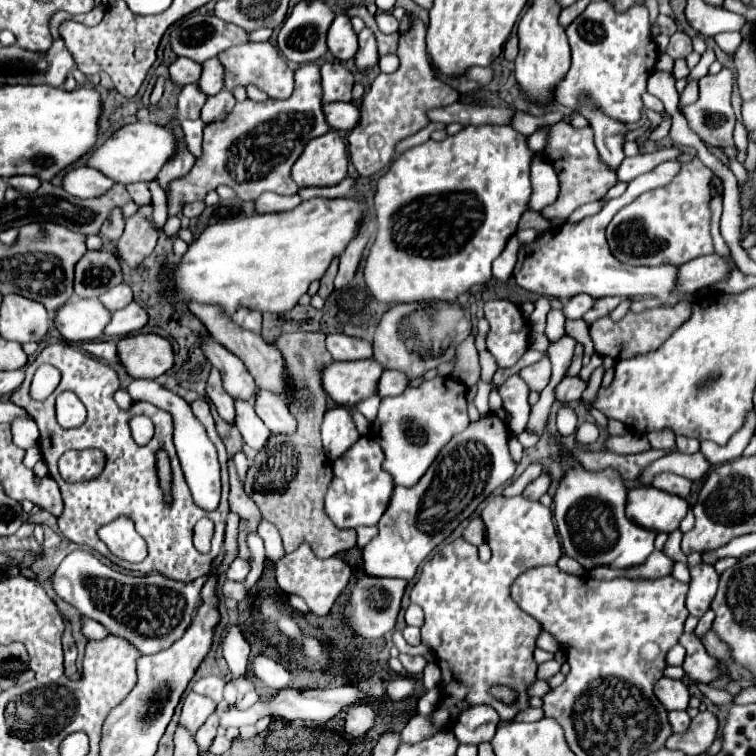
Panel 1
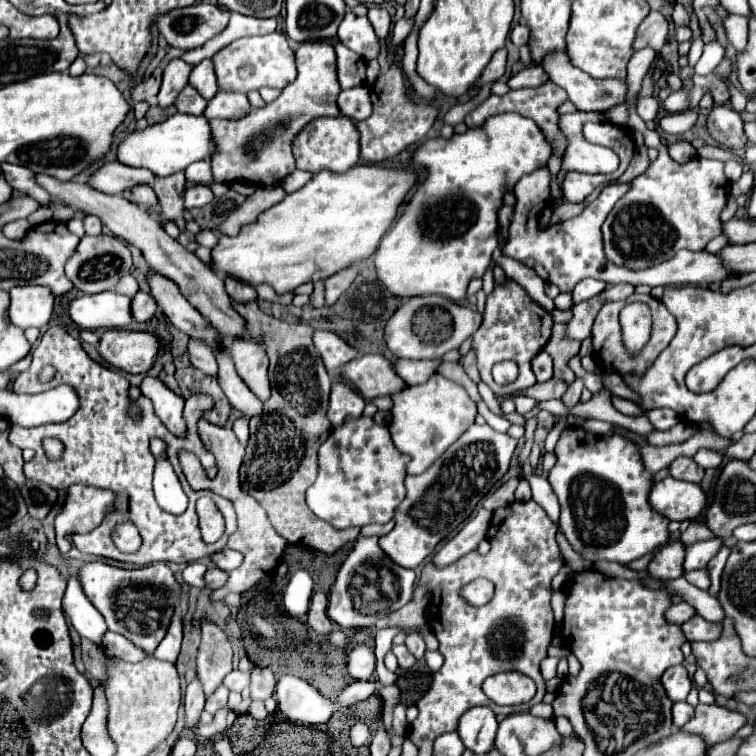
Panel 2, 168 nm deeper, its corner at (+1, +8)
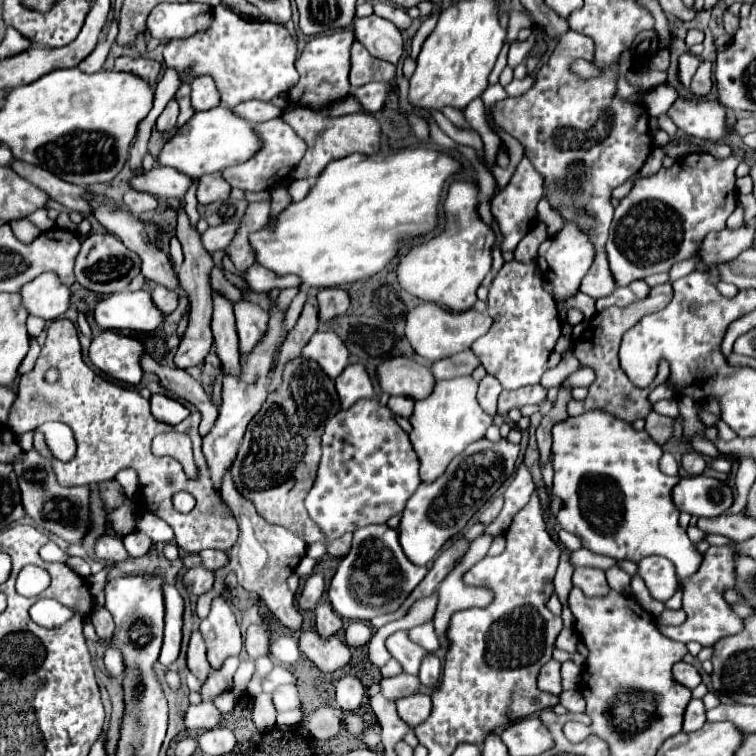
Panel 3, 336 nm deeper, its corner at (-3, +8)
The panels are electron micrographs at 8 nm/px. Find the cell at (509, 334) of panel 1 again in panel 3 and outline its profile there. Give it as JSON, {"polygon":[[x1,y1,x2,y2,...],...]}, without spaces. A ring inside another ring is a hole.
{"polygon":[[505,262,503,268,493,278,493,284,489,286,489,316,493,318,493,326,487,334,477,338,477,342,471,346,473,354,479,358,487,374,495,376,505,390,517,390,529,384,537,384,541,380,541,374,545,372,545,364,549,354,555,348,555,342,561,336,561,320,555,306,553,296,549,296,543,288,543,276,539,274,537,264,521,264,521,262]]}

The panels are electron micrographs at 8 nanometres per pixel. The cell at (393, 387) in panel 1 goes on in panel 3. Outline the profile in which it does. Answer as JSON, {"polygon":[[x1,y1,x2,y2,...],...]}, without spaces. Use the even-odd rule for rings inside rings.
{"polygon":[[463,350,455,356,433,362,429,370,435,376,435,380,447,380,447,378,457,378,457,376,469,376,477,364,479,360,475,358,475,354,471,350]]}

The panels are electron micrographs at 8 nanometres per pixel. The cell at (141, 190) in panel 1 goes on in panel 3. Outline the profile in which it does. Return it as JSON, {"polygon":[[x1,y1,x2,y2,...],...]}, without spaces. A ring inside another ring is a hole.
{"polygon":[[127,190,123,194,123,202,125,206,135,214,143,214,147,210,155,210,157,208,157,198,153,194,147,194,147,192,137,192,137,190]]}

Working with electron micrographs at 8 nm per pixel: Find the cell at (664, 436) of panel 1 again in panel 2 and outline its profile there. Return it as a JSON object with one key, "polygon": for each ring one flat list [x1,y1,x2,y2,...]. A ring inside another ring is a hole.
{"polygon":[[655,408,655,410,649,410,649,412,647,412,647,418,651,420,651,424,653,424,657,430,669,430,669,428,673,428,677,422,681,422,679,414,675,414,671,408]]}

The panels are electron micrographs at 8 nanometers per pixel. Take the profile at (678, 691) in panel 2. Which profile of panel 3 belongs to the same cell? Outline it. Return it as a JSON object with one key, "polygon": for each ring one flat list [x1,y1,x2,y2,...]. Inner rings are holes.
{"polygon":[[677,662,677,664,673,666,673,676,675,676,675,680,677,680,679,684,687,686,689,690,693,690,693,688,697,688,697,686,701,684,699,672,697,672,691,664,687,664,687,662]]}

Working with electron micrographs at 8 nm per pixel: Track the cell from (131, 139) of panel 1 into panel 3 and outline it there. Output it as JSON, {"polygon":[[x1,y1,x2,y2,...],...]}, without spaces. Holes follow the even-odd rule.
{"polygon":[[217,106,207,112,195,112,187,124,177,128,177,132,165,142,163,150,159,152,157,162,187,174,189,178,199,178,233,166,235,162,243,162,255,150,259,150,259,138,255,138,251,124,243,122,243,118,235,118,231,110]]}

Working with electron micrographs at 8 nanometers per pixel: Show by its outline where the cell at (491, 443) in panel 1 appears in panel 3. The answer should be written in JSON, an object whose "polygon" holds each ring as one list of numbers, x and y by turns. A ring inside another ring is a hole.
{"polygon":[[481,438,467,446,461,454,457,454,447,466,445,474,439,476,435,482,431,484,421,482,415,494,407,500,405,510,401,514,399,544,405,556,417,566,425,566,429,560,433,560,441,546,449,538,459,534,467,526,467,522,475,516,479,506,483,506,483,502,487,502,513,474,517,456,519,456,517,444,511,444,505,438,499,442]]}

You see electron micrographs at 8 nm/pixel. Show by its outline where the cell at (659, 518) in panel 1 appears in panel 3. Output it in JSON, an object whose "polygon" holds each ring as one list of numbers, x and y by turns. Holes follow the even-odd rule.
{"polygon":[[693,476,681,478,681,482,673,488,673,502,677,510,691,516,715,518,733,504,733,496,731,490,717,478]]}

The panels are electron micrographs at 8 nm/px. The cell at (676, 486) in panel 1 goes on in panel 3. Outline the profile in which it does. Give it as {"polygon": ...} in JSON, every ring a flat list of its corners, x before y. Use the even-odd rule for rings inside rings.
{"polygon":[[689,452,689,454,683,456,681,466,683,466,691,476,699,476,699,474,703,474,707,462,705,462,705,456,701,456,701,454,697,454,697,452]]}

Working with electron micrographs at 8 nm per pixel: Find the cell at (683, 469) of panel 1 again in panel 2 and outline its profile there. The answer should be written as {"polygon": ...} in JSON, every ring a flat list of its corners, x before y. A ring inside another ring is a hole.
{"polygon":[[699,450,693,460,703,468,719,468,723,462,723,456,715,450]]}

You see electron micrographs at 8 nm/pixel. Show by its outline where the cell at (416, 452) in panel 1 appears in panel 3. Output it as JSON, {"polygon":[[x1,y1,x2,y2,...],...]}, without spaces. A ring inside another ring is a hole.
{"polygon":[[461,376,437,382,427,398,415,402,413,414,409,416,409,422,413,426,413,430,409,432,409,440,421,462,419,476,423,482,433,482,435,478,439,478,451,458,463,452,471,442,483,438,485,430,493,424,493,416,489,416,479,406,475,394,477,382,471,376]]}

